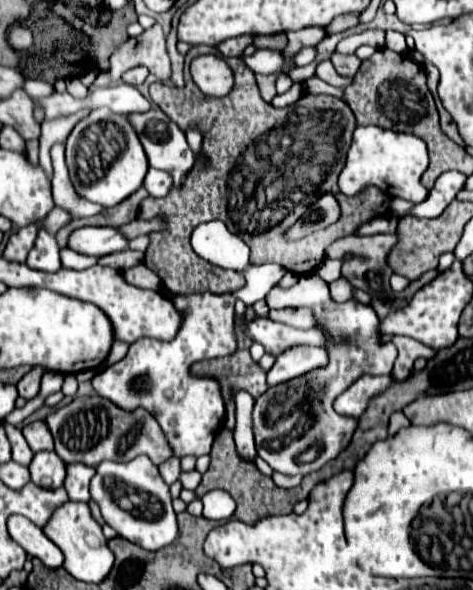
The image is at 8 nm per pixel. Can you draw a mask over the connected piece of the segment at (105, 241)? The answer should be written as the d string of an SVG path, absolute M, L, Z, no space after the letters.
M82 227L70 235L68 247L82 255L104 257L128 249L128 239L116 227Z

